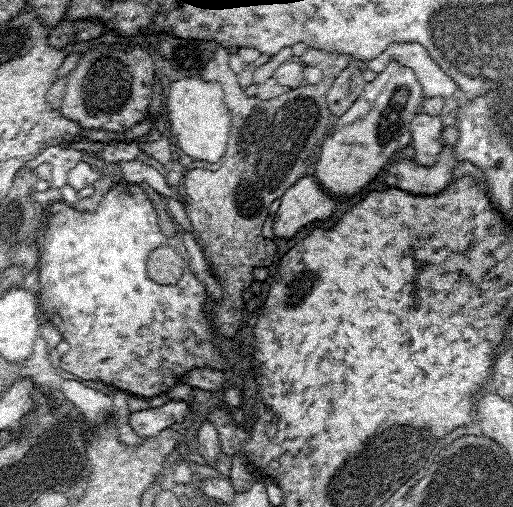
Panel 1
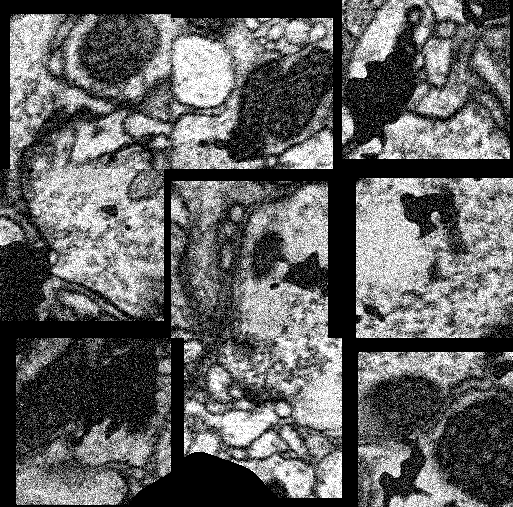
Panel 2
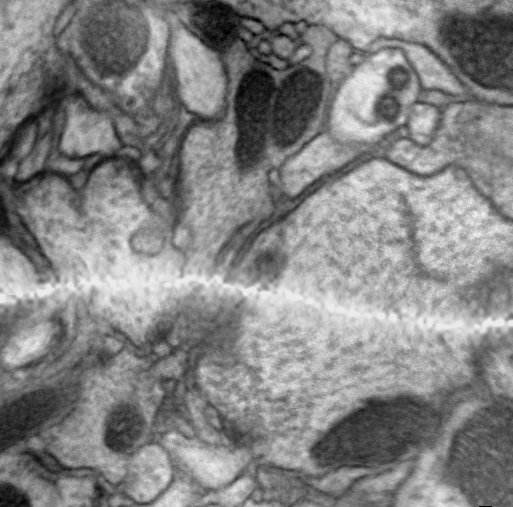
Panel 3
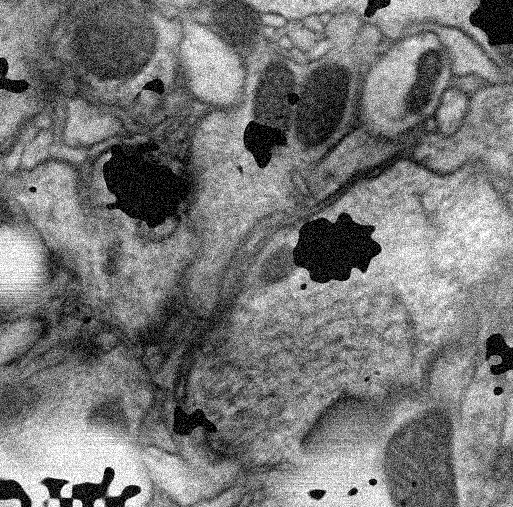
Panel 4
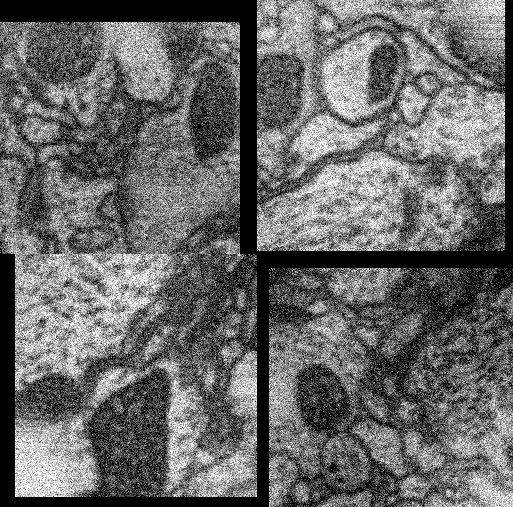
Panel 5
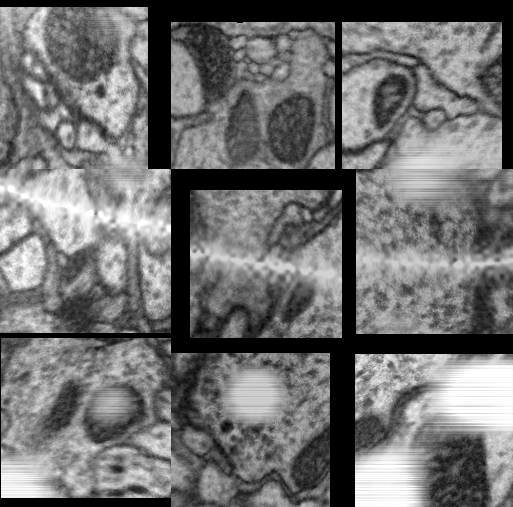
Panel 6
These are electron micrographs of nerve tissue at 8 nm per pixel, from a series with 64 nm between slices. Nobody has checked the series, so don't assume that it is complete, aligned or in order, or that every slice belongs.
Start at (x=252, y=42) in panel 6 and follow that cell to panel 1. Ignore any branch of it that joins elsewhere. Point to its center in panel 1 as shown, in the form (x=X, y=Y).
(x=290, y=73)

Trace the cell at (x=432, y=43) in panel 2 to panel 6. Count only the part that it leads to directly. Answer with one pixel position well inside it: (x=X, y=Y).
(x=412, y=138)

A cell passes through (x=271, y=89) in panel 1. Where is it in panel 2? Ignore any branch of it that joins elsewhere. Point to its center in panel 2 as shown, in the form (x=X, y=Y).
(x=282, y=46)

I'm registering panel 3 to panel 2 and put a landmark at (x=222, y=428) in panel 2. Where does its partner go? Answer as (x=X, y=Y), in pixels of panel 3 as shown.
(x=202, y=466)

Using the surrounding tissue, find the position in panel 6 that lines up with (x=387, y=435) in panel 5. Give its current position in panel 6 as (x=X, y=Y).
(x=178, y=463)

